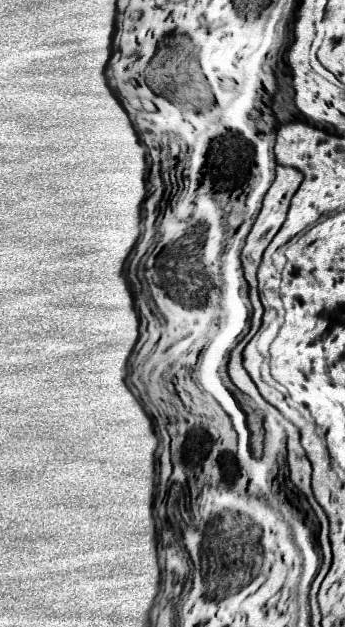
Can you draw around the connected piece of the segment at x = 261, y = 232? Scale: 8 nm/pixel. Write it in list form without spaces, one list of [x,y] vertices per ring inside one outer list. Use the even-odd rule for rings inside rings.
[[[277,166],[275,168],[275,182],[273,186],[269,188],[265,200],[263,200],[263,208],[245,240],[245,246],[241,250],[241,262],[243,262],[243,270],[245,270],[245,280],[249,282],[249,298],[251,298],[251,304],[253,304],[253,320],[251,320],[251,330],[247,336],[255,336],[257,330],[261,328],[261,318],[263,318],[263,304],[259,300],[259,290],[257,290],[257,268],[261,264],[261,256],[263,256],[263,250],[269,246],[269,242],[273,240],[273,236],[279,232],[281,224],[285,222],[285,216],[287,216],[287,210],[289,210],[289,202],[291,198],[295,196],[295,192],[299,190],[299,184],[303,182],[303,174],[295,168],[289,168],[289,166]]]

